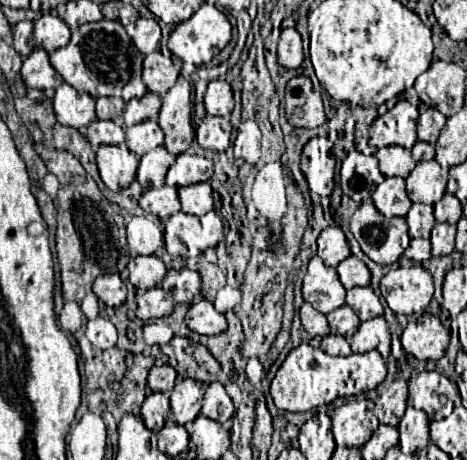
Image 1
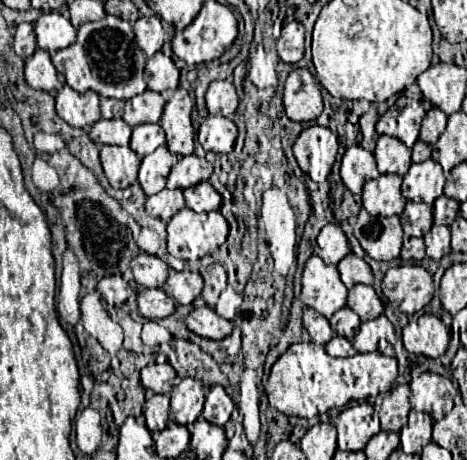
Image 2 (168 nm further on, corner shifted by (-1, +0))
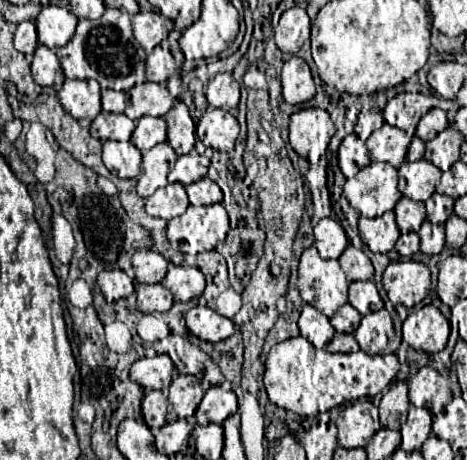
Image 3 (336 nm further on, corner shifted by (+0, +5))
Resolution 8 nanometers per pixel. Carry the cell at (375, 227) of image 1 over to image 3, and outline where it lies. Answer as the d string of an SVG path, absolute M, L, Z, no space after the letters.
M386 212L378 218L364 218L360 216L358 220L360 228L360 238L362 242L374 252L374 254L386 254L394 248L400 230L394 220L394 212Z

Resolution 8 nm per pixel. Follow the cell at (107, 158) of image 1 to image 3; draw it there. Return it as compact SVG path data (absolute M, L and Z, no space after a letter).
M106 140L102 144L104 166L118 178L136 178L140 174L140 150L132 142Z

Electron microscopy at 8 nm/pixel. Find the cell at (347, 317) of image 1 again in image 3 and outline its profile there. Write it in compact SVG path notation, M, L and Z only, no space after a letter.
M344 304L332 318L330 324L334 326L336 332L344 332L344 334L352 334L358 324L360 324L360 314L356 314L356 308L352 304Z

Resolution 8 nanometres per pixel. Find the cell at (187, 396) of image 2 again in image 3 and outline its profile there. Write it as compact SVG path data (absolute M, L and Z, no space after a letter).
M176 374L169 387L167 422L194 416L202 396L198 378Z

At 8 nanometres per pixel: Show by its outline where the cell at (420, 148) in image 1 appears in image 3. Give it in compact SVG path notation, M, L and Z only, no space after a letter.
M418 136L412 138L412 144L408 148L408 156L406 158L408 160L422 160L424 158L424 142Z

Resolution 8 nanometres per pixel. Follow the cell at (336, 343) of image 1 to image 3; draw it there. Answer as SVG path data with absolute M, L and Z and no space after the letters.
M336 334L332 342L326 346L328 352L358 352L360 346L352 334Z

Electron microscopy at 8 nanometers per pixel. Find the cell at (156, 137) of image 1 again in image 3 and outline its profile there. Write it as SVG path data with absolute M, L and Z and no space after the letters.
M144 116L136 122L136 130L132 134L132 144L138 150L150 150L152 146L166 140L166 122L164 118Z

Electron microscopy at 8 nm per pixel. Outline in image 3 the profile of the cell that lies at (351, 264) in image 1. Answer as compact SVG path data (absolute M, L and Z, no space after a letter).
M352 244L342 252L340 266L342 266L342 270L344 270L344 274L346 274L346 278L350 282L354 282L354 280L370 280L372 274L374 274L370 258L362 250L354 248Z

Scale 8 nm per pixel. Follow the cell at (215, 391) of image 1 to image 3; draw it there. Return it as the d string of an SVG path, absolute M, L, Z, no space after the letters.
M212 386L212 388L204 394L204 398L202 398L202 402L200 402L198 410L196 410L196 420L198 420L200 426L206 426L206 424L210 424L210 422L222 424L222 422L224 422L228 416L232 416L236 410L238 410L236 394L234 394L232 390L226 392L226 390L222 390L220 386Z

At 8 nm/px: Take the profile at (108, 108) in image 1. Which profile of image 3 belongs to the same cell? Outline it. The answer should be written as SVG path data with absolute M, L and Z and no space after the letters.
M102 90L102 110L104 112L124 112L126 96L116 90Z

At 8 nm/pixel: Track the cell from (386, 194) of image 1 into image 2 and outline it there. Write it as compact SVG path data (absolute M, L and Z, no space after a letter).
M379 175L363 185L363 209L373 217L401 215L405 207L405 197L401 195L399 175Z

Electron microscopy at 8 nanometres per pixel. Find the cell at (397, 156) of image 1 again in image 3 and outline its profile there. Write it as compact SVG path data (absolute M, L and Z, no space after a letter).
M386 122L366 140L366 146L372 154L372 162L388 162L394 168L400 168L406 162L408 144L410 138L406 136L406 132L388 126Z

